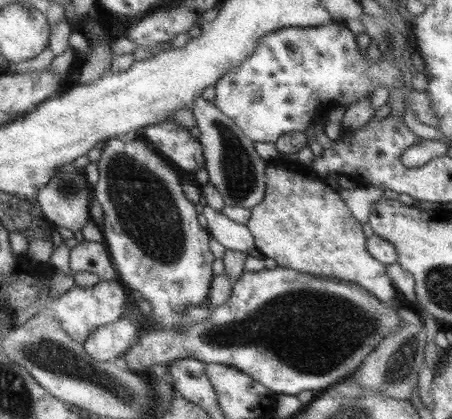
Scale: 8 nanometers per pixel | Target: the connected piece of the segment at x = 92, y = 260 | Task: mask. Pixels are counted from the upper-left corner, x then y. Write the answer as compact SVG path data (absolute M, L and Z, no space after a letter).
M84 239L70 250L69 266L72 273L92 272L100 281L120 281L110 251L105 242L98 243Z

